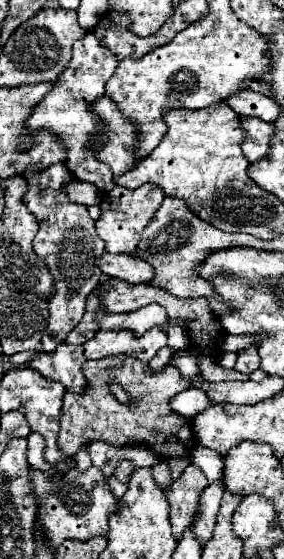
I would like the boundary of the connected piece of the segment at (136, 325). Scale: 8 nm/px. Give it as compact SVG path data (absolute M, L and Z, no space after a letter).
M153 303L135 312L122 313L122 315L102 311L102 317L98 317L98 323L104 329L132 329L136 335L140 335L152 329L154 325L164 325L166 319L168 315L162 306Z

